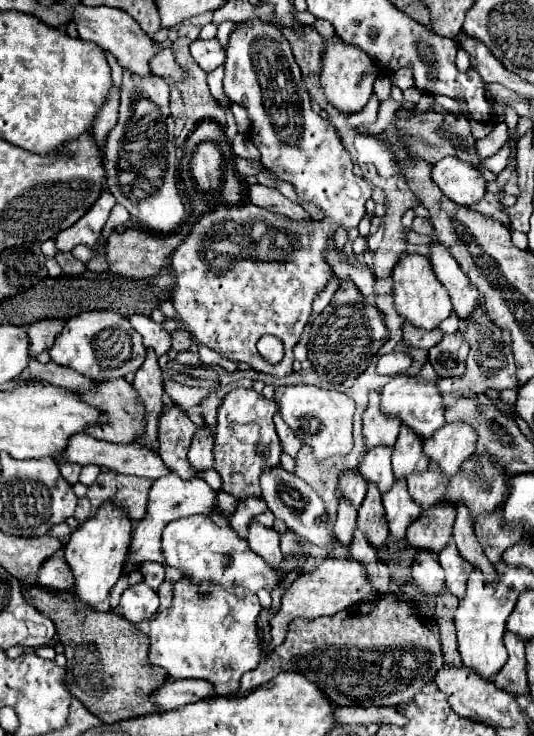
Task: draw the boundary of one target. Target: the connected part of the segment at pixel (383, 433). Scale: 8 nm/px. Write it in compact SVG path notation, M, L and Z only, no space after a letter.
M369 394L369 406L363 412L363 440L365 448L377 448L377 446L393 446L399 434L401 422L387 418L379 412L379 394Z

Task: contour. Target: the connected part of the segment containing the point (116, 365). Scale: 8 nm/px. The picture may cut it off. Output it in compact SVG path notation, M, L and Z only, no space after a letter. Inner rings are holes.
M83 312L69 318L49 354L53 362L69 366L91 380L113 380L137 372L145 360L141 334L117 312Z

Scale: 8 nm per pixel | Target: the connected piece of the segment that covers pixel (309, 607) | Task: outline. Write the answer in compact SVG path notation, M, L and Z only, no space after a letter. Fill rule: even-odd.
M327 558L323 564L319 564L313 572L305 572L297 576L297 580L285 588L281 598L279 612L271 618L271 636L273 642L267 646L267 650L279 646L285 640L285 632L291 620L295 618L319 618L319 616L333 616L345 608L351 608L361 602L373 602L379 598L381 592L377 592L365 576L365 570L361 564L353 558Z

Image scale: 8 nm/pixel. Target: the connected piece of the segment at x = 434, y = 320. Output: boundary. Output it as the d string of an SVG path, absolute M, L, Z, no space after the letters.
M405 254L393 268L395 310L405 322L411 322L415 328L421 328L421 330L437 328L453 310L449 302L449 294L445 292L445 288L439 284L439 280L431 270L433 268L429 260L421 254Z

